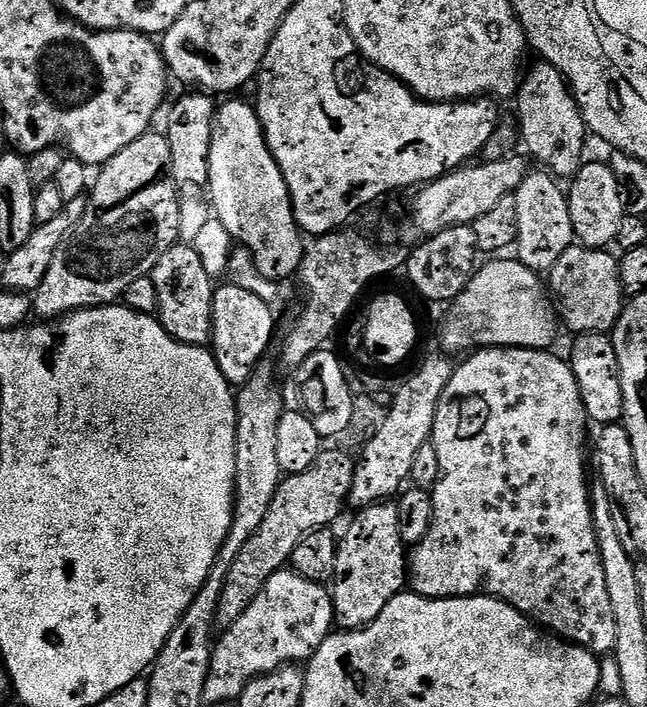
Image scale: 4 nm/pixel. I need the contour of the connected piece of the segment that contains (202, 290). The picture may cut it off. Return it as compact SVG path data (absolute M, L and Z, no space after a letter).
M178 242L163 256L152 271L152 281L161 303L160 321L164 329L188 345L205 347L212 339L214 278L206 271L196 248L189 243Z

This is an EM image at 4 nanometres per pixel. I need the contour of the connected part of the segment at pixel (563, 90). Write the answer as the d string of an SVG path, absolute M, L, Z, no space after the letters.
M536 62L537 64L527 69L526 75L520 81L520 91L514 97L516 112L520 115L518 119L518 136L528 147L527 155L533 160L536 159L537 165L543 166L551 175L557 178L571 178L582 164L583 144L590 135L587 124L584 123L578 102L572 97L572 90L568 87L568 81L558 69L552 64Z

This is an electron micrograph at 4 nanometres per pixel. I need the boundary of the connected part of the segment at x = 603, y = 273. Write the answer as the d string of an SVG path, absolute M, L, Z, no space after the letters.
M573 244L548 274L548 284L555 298L559 317L563 325L567 325L575 335L609 333L621 316L624 291L621 286L619 259L610 253L611 251L605 249Z

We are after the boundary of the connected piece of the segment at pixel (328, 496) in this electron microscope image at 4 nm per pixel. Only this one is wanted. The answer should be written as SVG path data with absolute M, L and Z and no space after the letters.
M325 447L310 470L281 479L274 502L262 522L262 526L242 546L238 558L232 563L230 574L222 586L218 624L227 630L246 614L246 610L258 598L258 594L270 582L270 578L291 561L298 542L323 528L332 528L343 514L348 495L354 486L357 461L351 451Z

